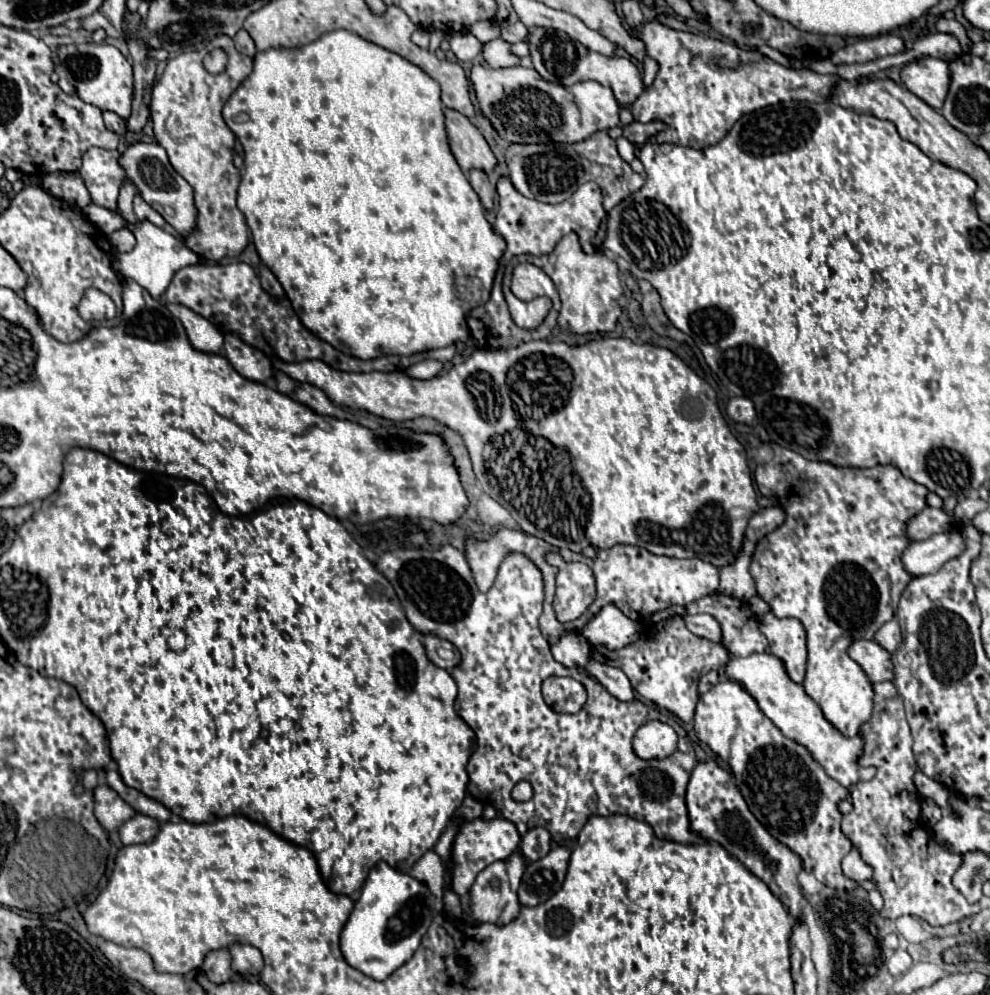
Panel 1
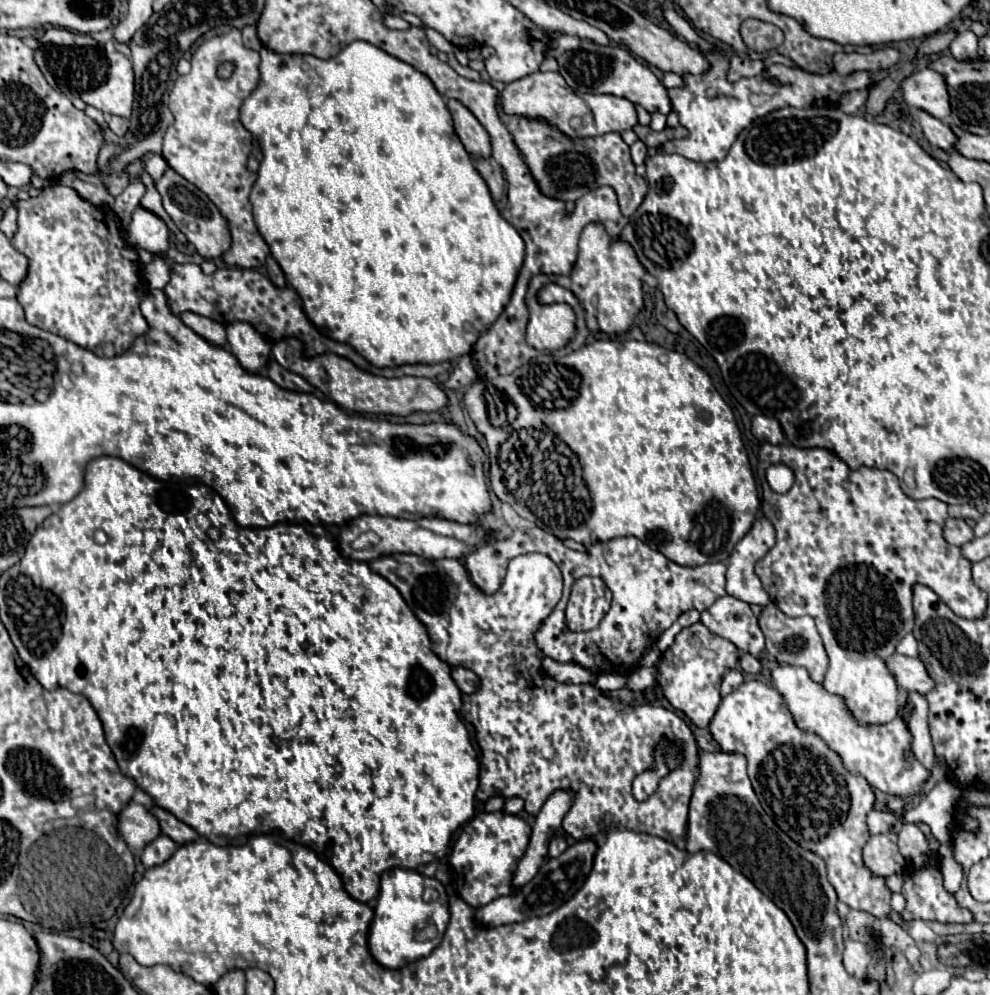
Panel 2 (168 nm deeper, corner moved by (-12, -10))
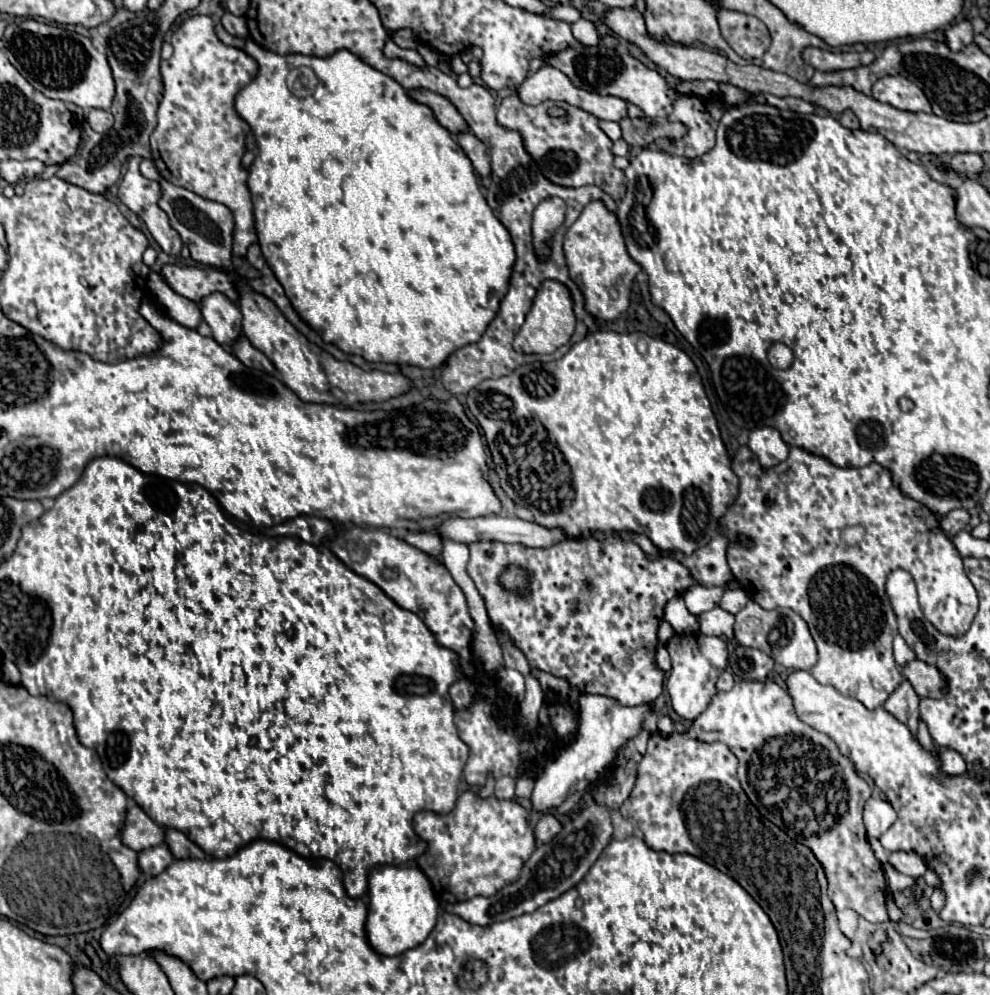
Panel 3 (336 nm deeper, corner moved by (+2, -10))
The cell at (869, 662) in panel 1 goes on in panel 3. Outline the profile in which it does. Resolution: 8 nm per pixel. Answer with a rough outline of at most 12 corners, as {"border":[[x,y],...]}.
{"border":[[913,660],[903,676],[925,698],[941,698],[947,688],[945,676]]}

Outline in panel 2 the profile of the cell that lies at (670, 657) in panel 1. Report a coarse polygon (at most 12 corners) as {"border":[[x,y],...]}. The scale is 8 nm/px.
{"border":[[701,622],[659,656],[655,684],[707,728],[739,650]]}

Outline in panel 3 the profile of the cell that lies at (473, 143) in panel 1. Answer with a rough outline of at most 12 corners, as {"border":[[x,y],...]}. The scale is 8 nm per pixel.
{"border":[[407,90],[433,110],[437,122],[449,132],[463,132],[467,124],[457,108],[435,92]]}

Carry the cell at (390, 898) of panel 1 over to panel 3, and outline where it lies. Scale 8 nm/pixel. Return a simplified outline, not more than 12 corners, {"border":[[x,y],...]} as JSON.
{"border":[[419,868],[369,872],[369,944],[425,942],[439,904]]}

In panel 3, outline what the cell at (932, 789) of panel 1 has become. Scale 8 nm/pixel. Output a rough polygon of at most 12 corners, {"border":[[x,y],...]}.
{"border":[[903,680],[883,708],[917,732],[919,696]]}

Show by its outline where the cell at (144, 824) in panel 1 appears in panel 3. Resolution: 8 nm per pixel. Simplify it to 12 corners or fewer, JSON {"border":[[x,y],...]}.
{"border":[[165,844],[139,852],[139,868],[149,876],[175,858]]}

